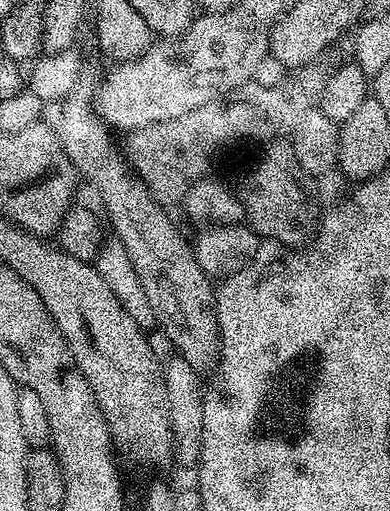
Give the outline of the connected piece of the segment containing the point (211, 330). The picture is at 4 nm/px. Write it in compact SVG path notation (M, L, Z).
M87 78L80 79L78 86L62 101L59 112L57 131L59 141L69 158L76 166L80 177L88 176L93 187L99 191L105 207L111 211L111 224L115 227L114 235L125 246L133 266L137 270L137 278L141 278L141 286L145 290L145 298L149 298L149 306L153 306L153 314L158 331L167 335L167 340L176 349L178 355L184 356L200 374L210 373L219 363L219 323L215 313L215 294L212 277L201 270L195 257L195 250L190 239L183 237L183 232L167 217L168 209L151 196L147 185L135 175L127 162L126 155L115 145L112 129L99 117L93 103L97 95L96 85L90 84Z

